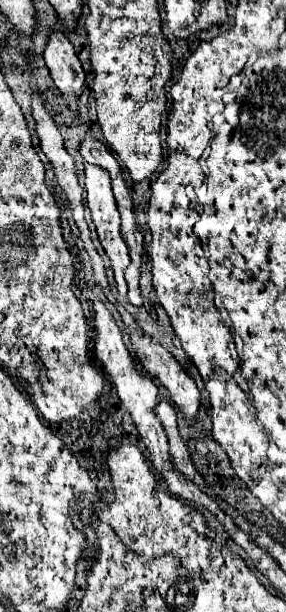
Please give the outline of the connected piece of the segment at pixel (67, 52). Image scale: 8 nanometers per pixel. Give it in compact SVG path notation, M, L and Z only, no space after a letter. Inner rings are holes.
M54 29L48 35L48 43L44 47L42 57L46 61L46 67L50 69L54 85L60 89L70 109L76 109L76 99L82 93L86 75L82 71L74 45L62 31Z

